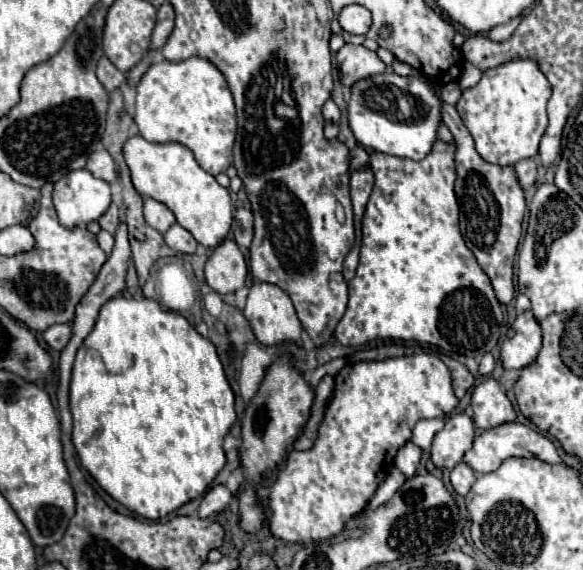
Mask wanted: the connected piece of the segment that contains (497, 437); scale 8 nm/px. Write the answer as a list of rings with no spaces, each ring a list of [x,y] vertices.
[[[509,421],[503,425],[497,425],[493,429],[485,429],[481,431],[475,441],[473,447],[465,453],[465,461],[477,471],[477,473],[491,473],[495,471],[505,459],[509,457],[537,457],[545,463],[553,463],[553,465],[563,465],[565,461],[561,459],[557,447],[553,445],[553,441],[541,433],[537,433],[535,429],[519,423],[519,421]]]

